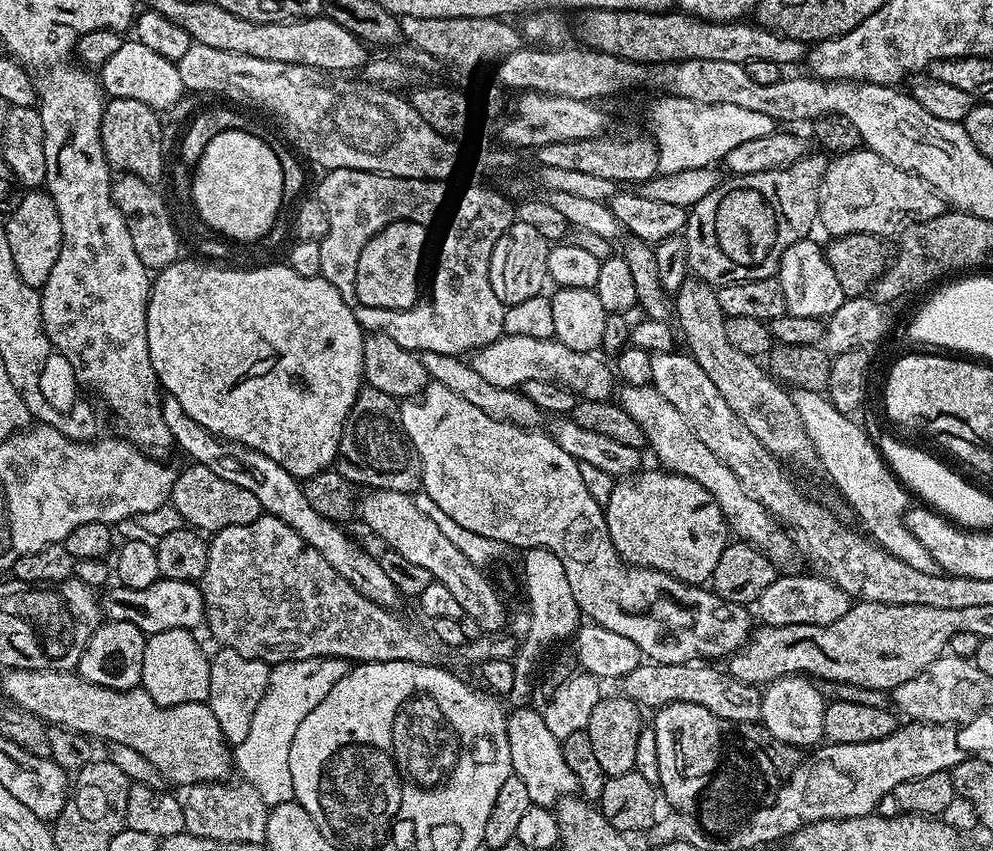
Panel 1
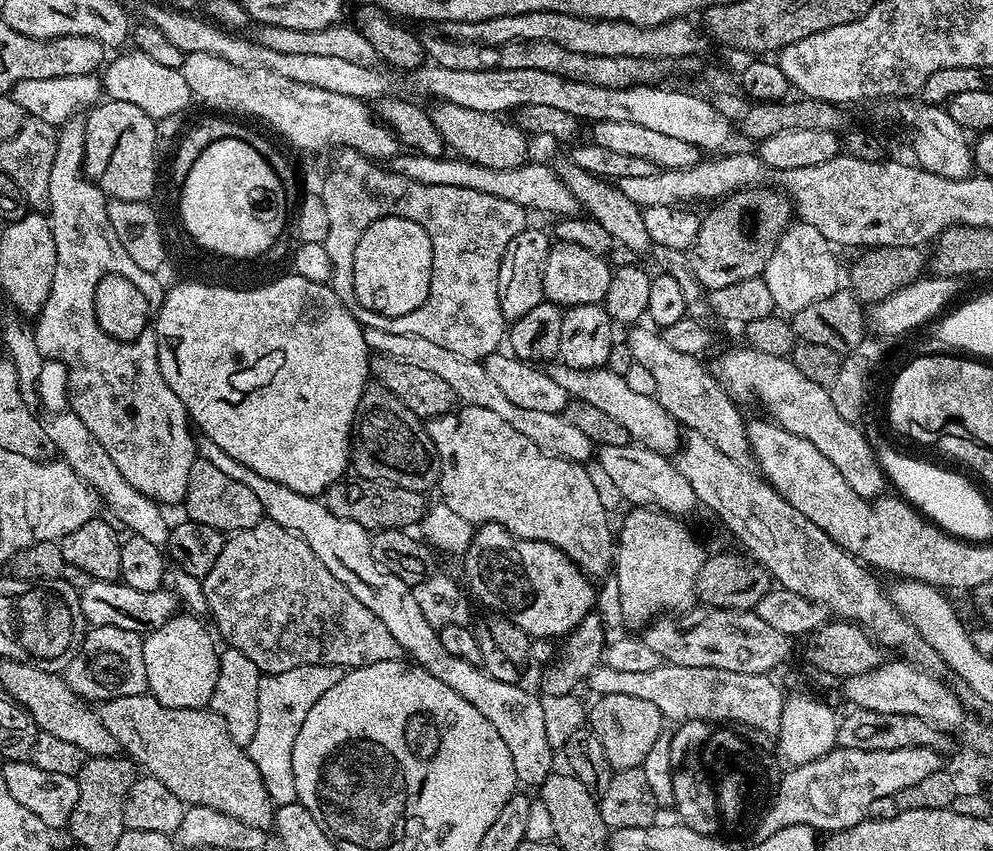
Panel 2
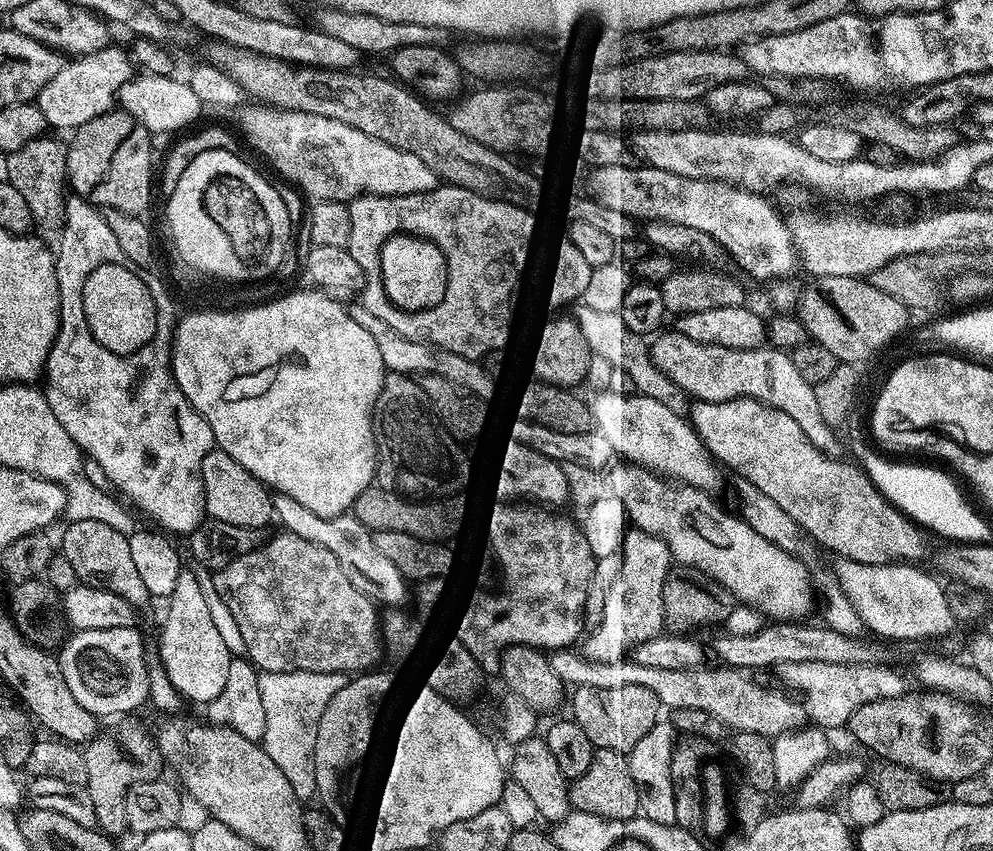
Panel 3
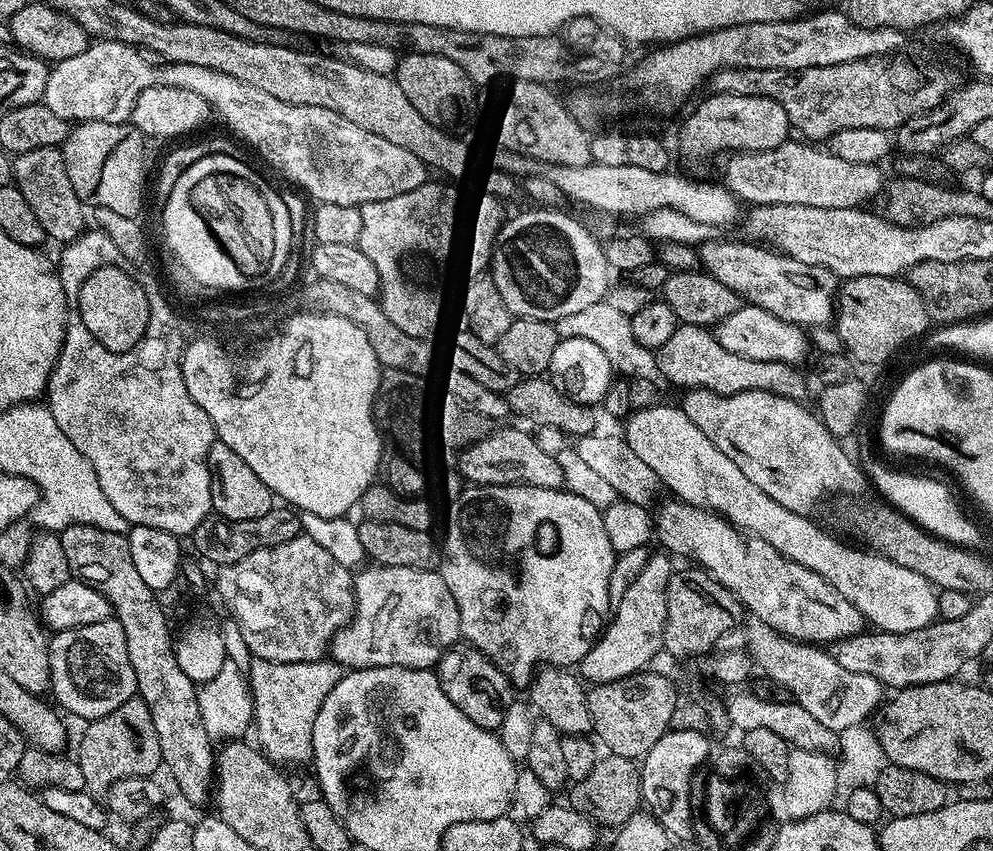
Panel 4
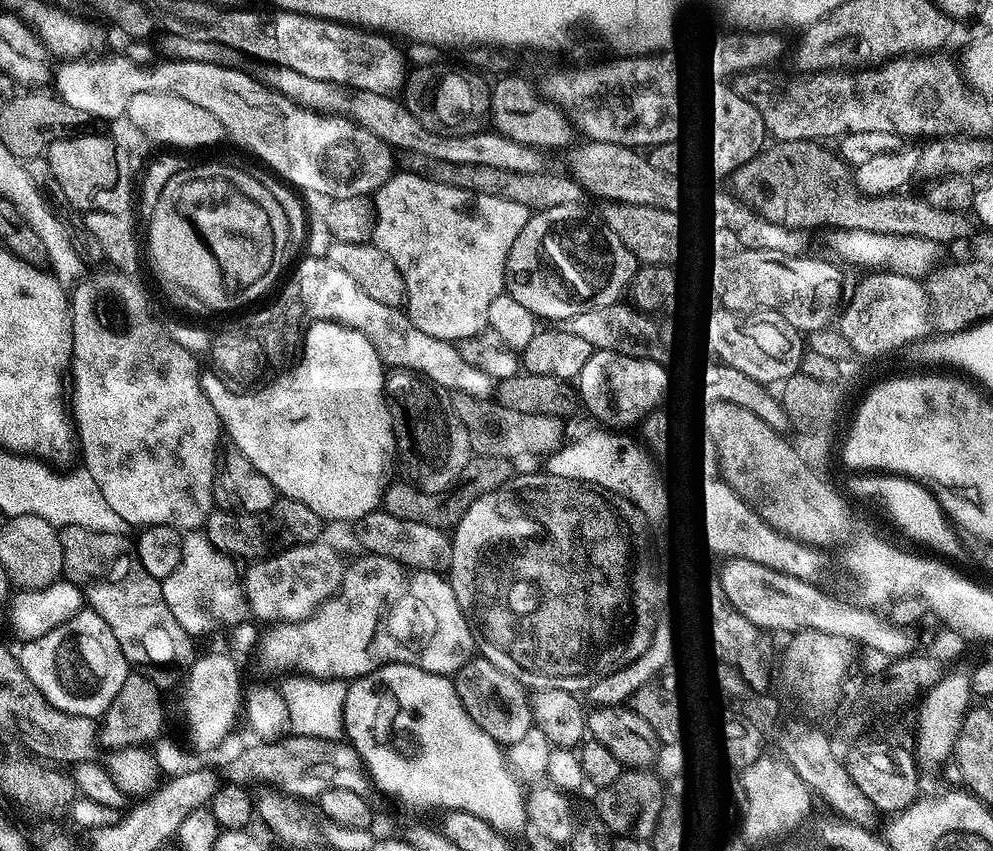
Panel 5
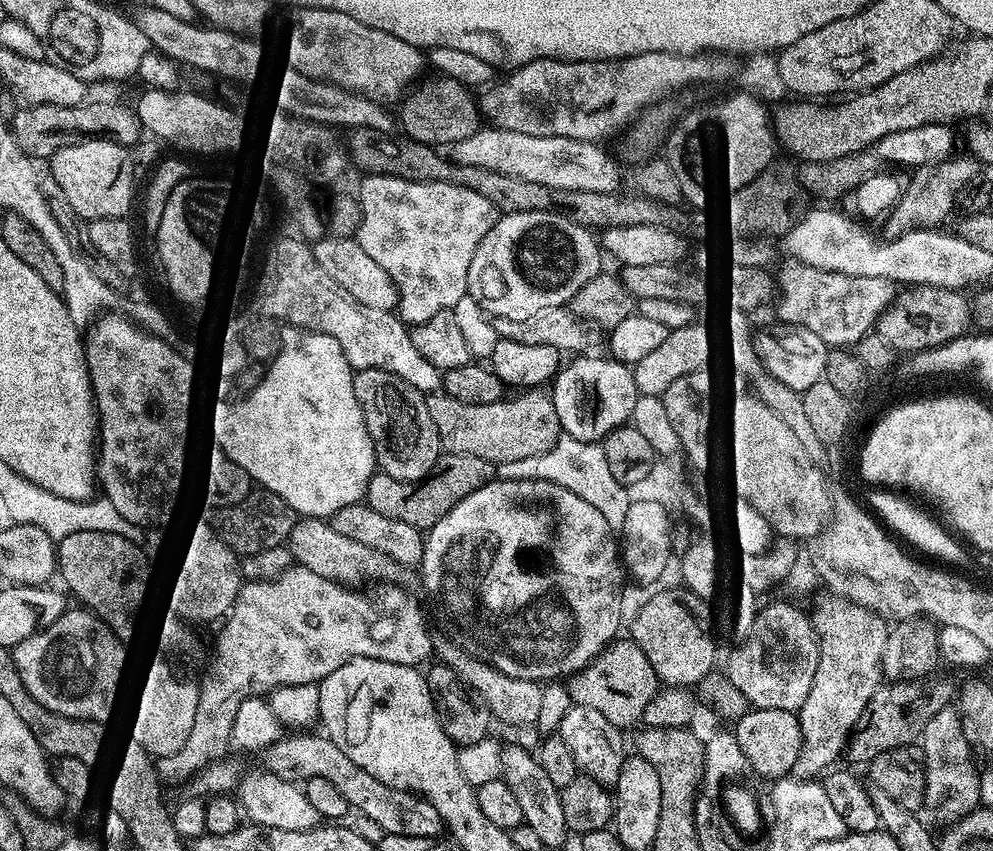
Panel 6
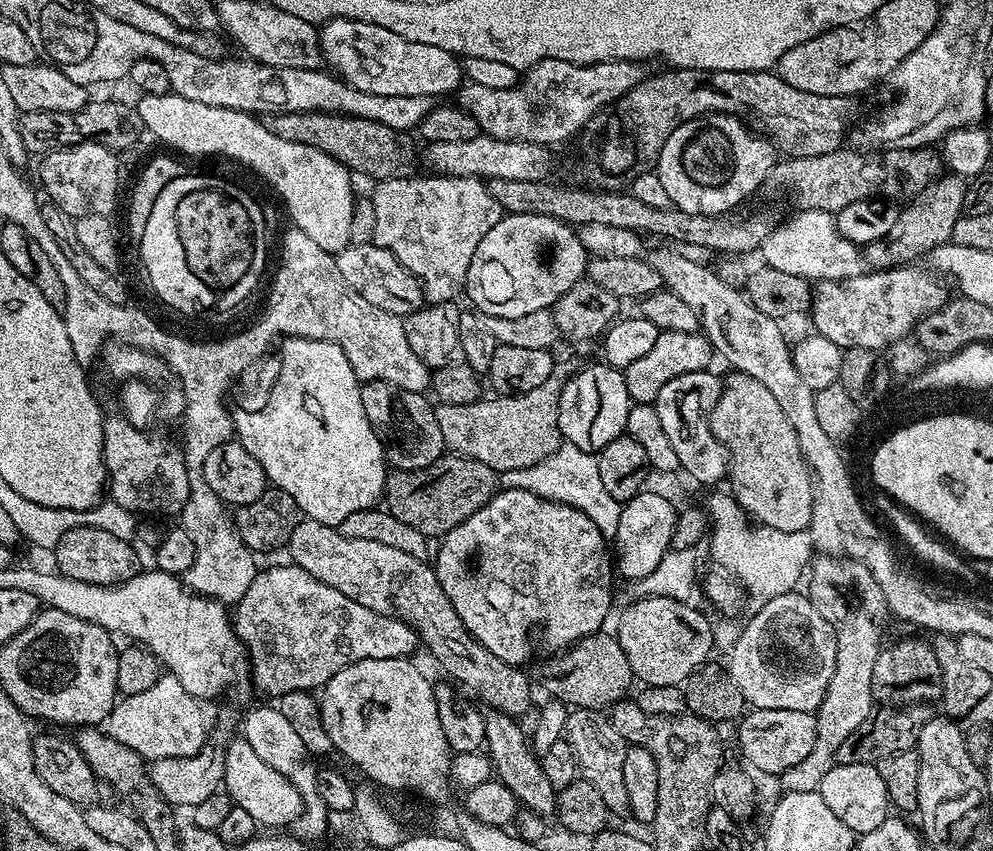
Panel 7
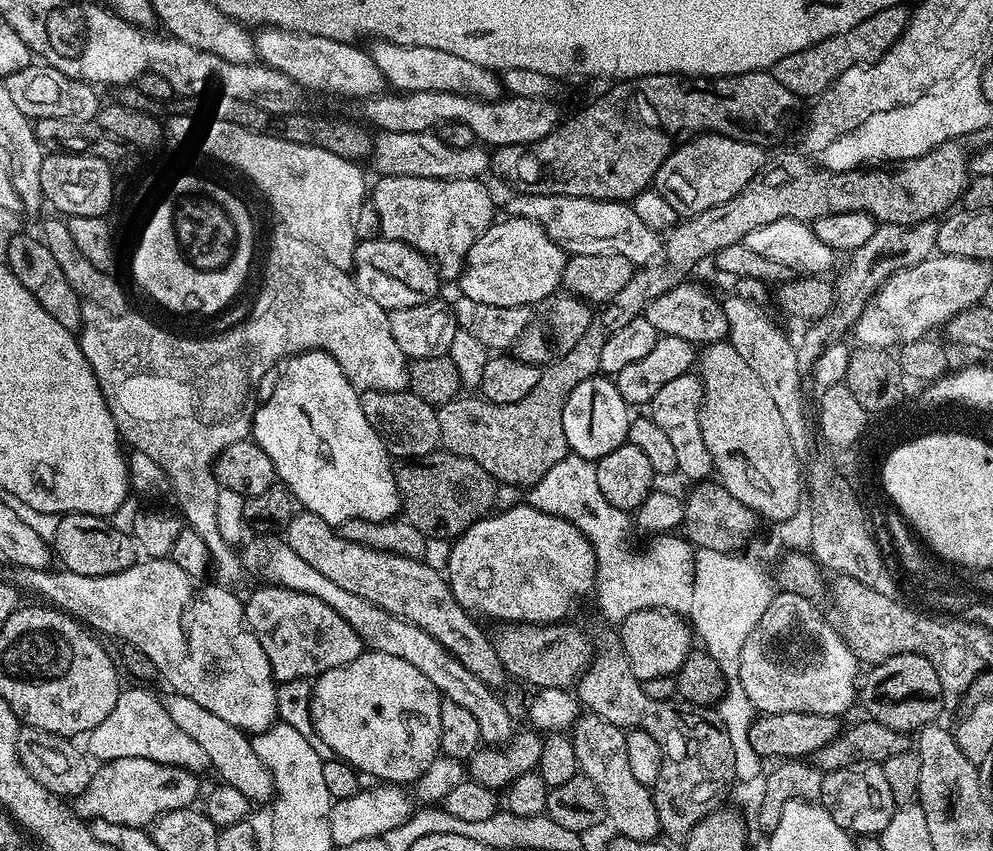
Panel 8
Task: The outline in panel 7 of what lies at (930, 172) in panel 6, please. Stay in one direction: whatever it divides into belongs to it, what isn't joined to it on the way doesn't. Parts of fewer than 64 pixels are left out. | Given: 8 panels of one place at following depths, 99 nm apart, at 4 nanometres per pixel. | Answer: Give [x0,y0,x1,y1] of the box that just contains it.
[862,174,967,271]

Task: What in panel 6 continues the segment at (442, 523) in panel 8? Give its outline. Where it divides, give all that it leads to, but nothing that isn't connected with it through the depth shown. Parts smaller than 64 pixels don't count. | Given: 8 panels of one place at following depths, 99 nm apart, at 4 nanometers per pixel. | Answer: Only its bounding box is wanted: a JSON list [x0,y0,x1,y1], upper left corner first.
[366,455,494,530]

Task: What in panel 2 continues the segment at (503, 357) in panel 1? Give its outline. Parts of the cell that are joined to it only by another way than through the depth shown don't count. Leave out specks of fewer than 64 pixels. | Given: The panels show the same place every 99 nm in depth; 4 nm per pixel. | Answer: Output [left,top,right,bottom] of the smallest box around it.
[547,362,682,454]

